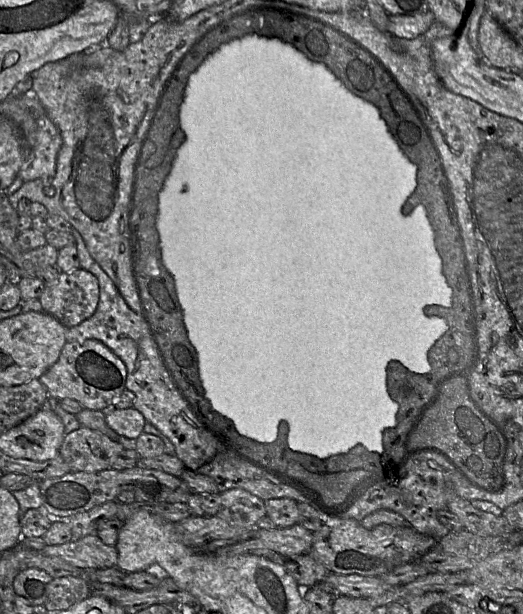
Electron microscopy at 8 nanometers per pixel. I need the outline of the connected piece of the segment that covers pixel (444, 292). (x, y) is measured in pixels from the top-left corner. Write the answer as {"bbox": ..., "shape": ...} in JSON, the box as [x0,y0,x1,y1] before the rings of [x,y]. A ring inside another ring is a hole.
{"bbox":[157,35,451,458],"shape":[[[248,35],[221,46],[218,51],[209,56],[189,78],[186,96],[180,108],[180,124],[187,135],[187,141],[179,148],[170,175],[159,195],[157,227],[160,235],[163,262],[174,276],[178,300],[184,311],[184,321],[188,336],[198,354],[199,371],[206,397],[210,400],[215,410],[233,421],[241,434],[260,442],[273,442],[276,439],[278,423],[281,420],[286,420],[291,425],[288,444],[295,451],[308,453],[318,458],[328,458],[331,455],[346,453],[354,445],[361,444],[370,451],[378,454],[382,453],[382,431],[394,425],[397,411],[397,405],[389,398],[386,390],[387,364],[389,361],[396,359],[413,372],[428,373],[431,369],[428,361],[428,351],[434,342],[446,332],[448,325],[442,318],[426,317],[423,309],[429,304],[439,304],[447,307],[451,304],[451,289],[446,284],[442,274],[441,259],[434,245],[433,231],[429,225],[425,208],[422,205],[417,206],[409,217],[405,217],[401,213],[403,203],[416,185],[416,167],[403,155],[398,144],[388,132],[385,122],[380,118],[379,111],[373,105],[348,91],[325,65],[311,61],[294,47],[277,39],[265,39]]]}

